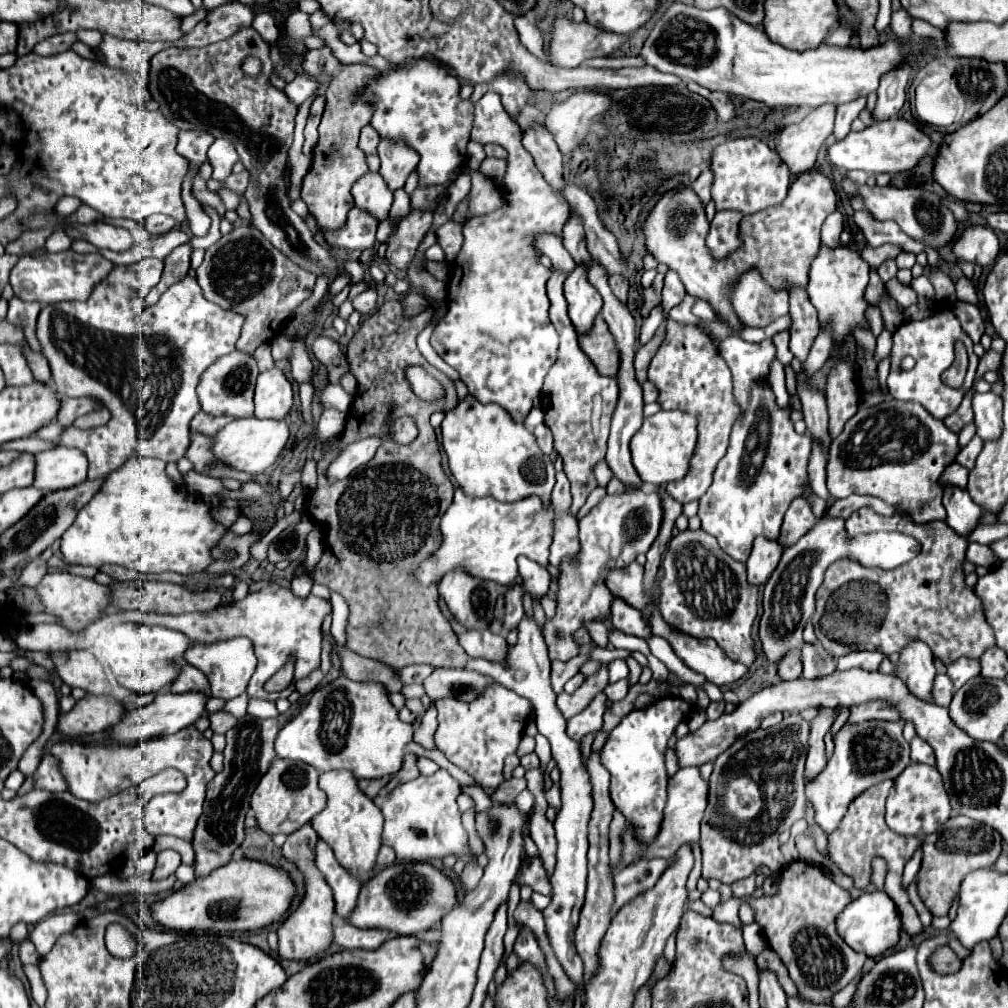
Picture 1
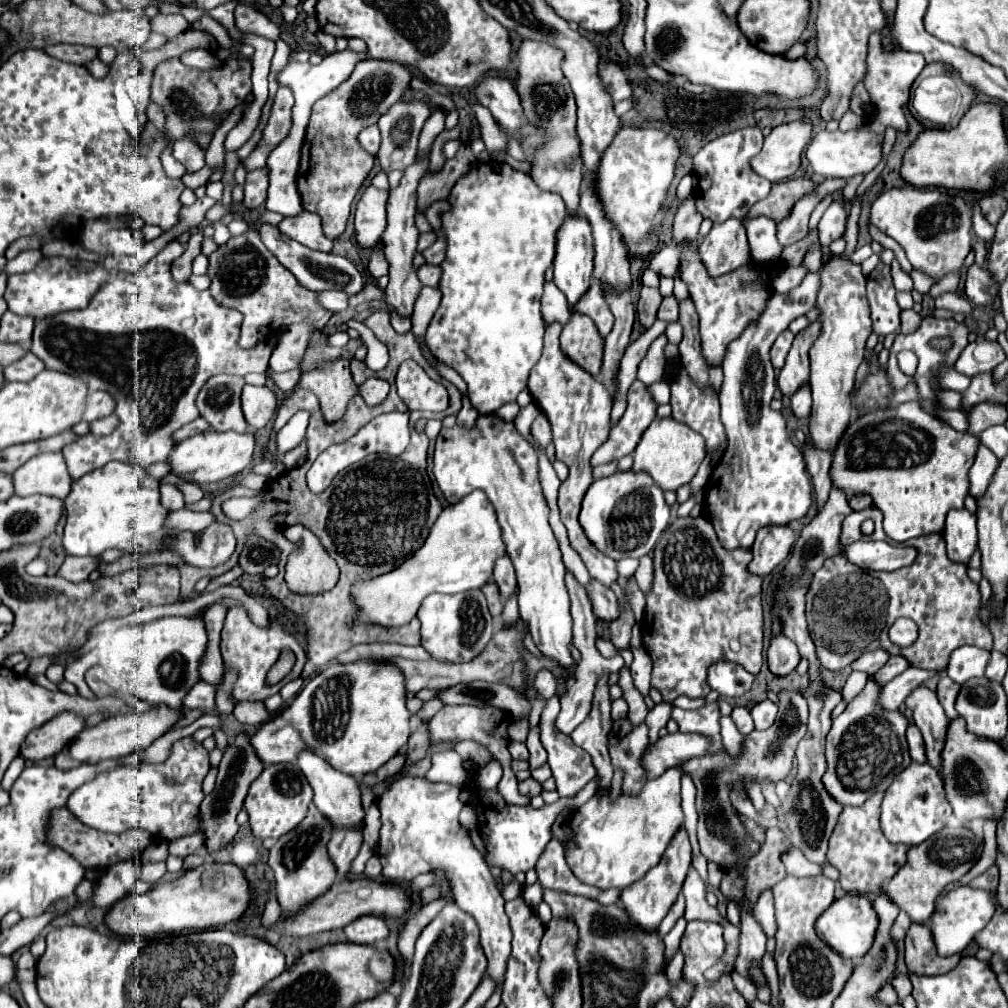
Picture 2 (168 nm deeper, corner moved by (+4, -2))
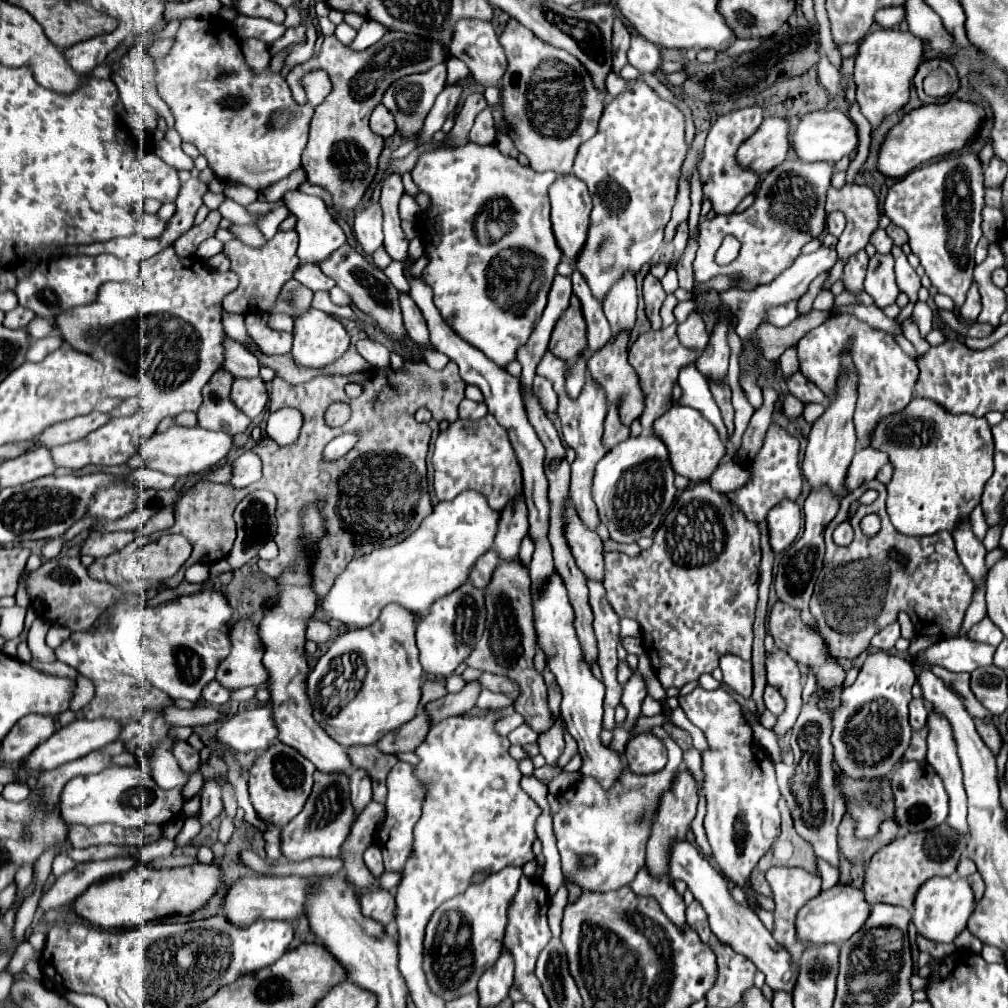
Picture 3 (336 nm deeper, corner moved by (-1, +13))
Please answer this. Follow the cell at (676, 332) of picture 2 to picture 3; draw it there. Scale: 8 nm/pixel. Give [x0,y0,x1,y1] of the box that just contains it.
[628,324,700,430]

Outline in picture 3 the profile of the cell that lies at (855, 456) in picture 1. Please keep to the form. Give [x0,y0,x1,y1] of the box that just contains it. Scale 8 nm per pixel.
[872,400,994,536]

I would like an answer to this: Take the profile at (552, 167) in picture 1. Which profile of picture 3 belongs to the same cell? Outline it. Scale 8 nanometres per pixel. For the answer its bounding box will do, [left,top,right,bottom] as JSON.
[448,20,506,86]

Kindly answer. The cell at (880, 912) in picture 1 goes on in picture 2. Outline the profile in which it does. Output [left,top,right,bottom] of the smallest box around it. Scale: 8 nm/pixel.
[817,893,879,961]

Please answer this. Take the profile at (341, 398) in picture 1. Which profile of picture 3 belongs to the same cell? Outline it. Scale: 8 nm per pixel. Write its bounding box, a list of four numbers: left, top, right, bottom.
[266,408,302,444]

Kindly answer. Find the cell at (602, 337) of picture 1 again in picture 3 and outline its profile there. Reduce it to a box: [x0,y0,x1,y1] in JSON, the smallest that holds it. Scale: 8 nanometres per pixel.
[548,296,586,362]

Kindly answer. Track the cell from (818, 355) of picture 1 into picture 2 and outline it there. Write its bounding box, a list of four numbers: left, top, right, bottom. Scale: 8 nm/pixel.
[791,383,811,417]

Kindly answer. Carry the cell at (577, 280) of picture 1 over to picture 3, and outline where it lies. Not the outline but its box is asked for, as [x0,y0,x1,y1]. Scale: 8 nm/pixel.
[548,174,590,260]

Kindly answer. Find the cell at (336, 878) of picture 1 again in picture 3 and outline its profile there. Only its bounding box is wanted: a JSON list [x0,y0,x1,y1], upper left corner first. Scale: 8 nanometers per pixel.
[350,768,372,814]

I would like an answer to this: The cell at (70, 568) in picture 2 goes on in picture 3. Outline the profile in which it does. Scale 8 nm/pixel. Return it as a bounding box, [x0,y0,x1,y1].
[80,530,138,558]

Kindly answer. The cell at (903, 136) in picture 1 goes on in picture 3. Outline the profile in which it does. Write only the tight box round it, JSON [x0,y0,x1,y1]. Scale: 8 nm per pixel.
[790,110,858,162]

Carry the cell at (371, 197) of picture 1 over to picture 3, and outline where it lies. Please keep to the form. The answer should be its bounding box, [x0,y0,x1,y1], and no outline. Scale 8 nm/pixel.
[352,202,384,254]

